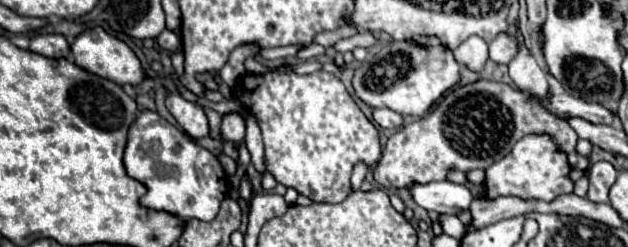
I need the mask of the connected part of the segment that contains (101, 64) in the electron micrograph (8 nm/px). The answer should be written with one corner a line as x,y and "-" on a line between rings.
100,26
90,28
90,30
82,32
80,36
76,36
76,40
70,46
70,54
72,54
72,60
76,62
76,66
88,70
90,74
108,78
116,84
132,84
134,86
144,80
144,72
142,72
142,66
140,66
140,60
136,58
136,54
126,46
126,42
122,42
116,36
110,36

